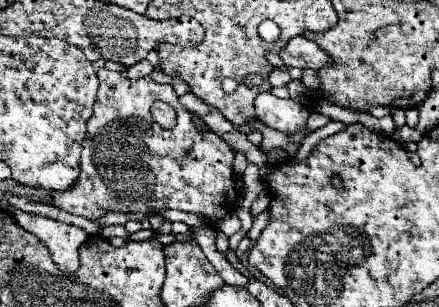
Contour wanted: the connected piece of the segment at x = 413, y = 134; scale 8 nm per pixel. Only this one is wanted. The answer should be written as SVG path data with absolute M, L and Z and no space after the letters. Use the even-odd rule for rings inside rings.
M403 126L403 128L397 128L393 134L391 134L395 140L401 140L401 142L421 142L423 134L415 128L409 128L409 126Z

